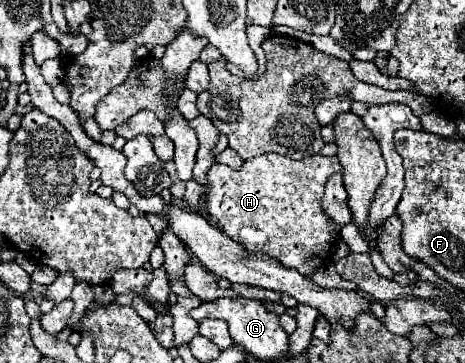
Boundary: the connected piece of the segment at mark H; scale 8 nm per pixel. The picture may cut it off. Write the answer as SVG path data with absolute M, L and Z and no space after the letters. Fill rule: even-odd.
M266 153L244 161L240 171L216 165L208 173L208 213L218 221L220 231L244 245L248 253L266 253L284 267L308 277L314 269L330 261L332 243L338 235L320 205L326 181L338 171L338 159L324 155L294 161Z

